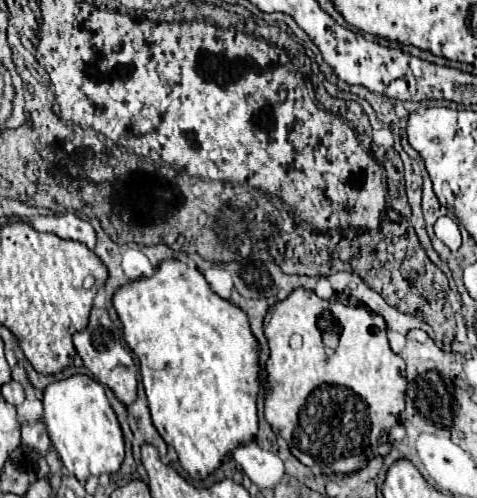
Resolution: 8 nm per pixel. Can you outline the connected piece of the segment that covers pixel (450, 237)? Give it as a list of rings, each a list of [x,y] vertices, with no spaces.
[[[448,216],[438,218],[436,224],[434,224],[434,232],[448,248],[460,246],[460,230],[458,230],[458,224],[452,218],[448,218]]]

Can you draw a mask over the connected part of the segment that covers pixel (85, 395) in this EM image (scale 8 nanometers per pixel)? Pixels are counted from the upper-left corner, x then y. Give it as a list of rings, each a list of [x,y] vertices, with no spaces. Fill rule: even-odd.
[[[74,374],[48,384],[42,402],[44,424],[62,462],[62,470],[74,474],[80,482],[86,482],[88,476],[100,476],[102,472],[114,474],[120,470],[124,460],[124,436],[100,382]]]

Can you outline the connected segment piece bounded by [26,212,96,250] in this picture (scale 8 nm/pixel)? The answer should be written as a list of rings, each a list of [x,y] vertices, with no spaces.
[[[74,212],[58,214],[58,216],[34,216],[26,220],[30,226],[34,226],[40,232],[52,232],[64,240],[76,240],[94,250],[96,244],[96,234],[90,222],[82,220]]]

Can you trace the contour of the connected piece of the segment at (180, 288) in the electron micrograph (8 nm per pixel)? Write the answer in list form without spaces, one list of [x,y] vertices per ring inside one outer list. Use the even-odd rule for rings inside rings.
[[[176,258],[160,262],[152,276],[120,286],[112,304],[124,326],[124,338],[140,360],[154,428],[178,452],[178,460],[190,478],[206,478],[238,444],[254,440],[258,432],[258,352],[246,312],[214,294],[194,266]]]

